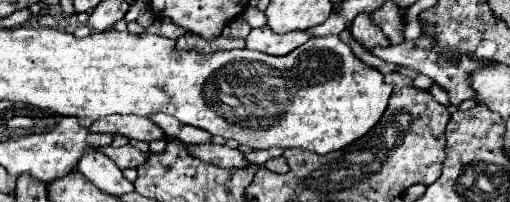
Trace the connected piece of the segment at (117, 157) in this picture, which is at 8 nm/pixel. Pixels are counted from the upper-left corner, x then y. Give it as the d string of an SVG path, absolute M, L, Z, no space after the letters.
M105 145L105 147L103 147L103 153L105 153L107 157L111 157L119 169L139 167L139 165L145 163L147 157L149 157L149 153L143 153L143 151L139 151L139 149L131 147L131 145L123 145L123 147L117 147L117 149L111 147L111 145Z

